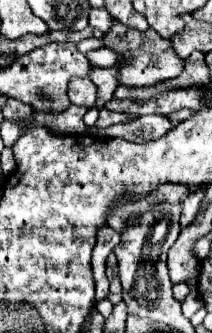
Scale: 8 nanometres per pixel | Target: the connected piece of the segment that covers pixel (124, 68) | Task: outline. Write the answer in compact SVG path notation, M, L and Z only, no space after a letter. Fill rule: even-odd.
M114 22L112 30L104 36L104 40L108 40L108 48L116 54L120 54L120 84L122 86L152 86L156 82L162 80L170 80L182 74L184 70L184 60L180 60L174 50L172 50L172 42L160 38L156 32L146 30L132 30L132 52L120 52L120 26L119 22Z

